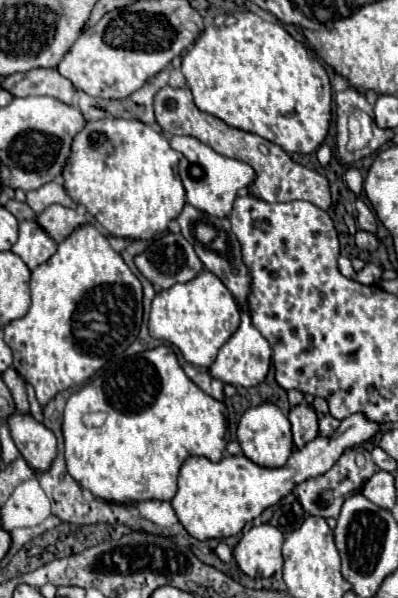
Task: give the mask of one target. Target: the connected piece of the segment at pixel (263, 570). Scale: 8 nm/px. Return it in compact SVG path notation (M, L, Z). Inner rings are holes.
M272 524L252 526L234 546L234 560L246 576L270 578L282 570L284 536Z

